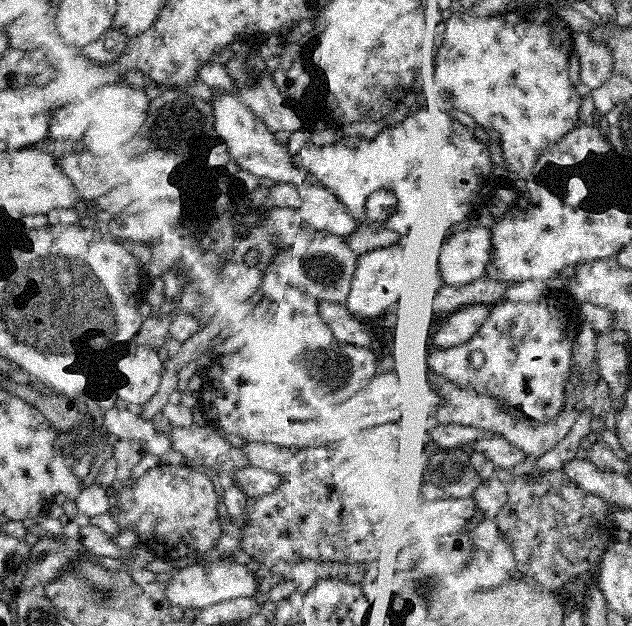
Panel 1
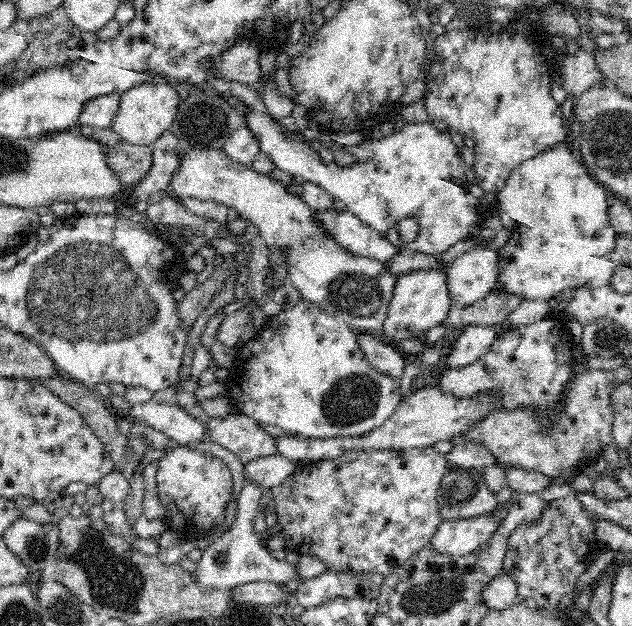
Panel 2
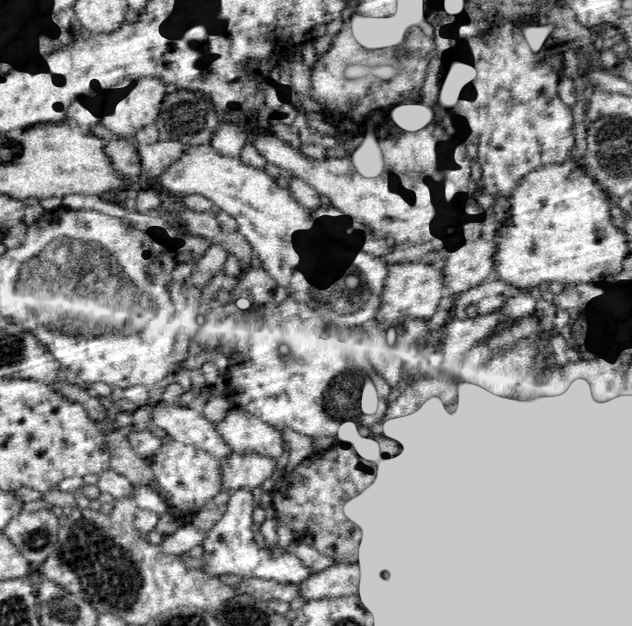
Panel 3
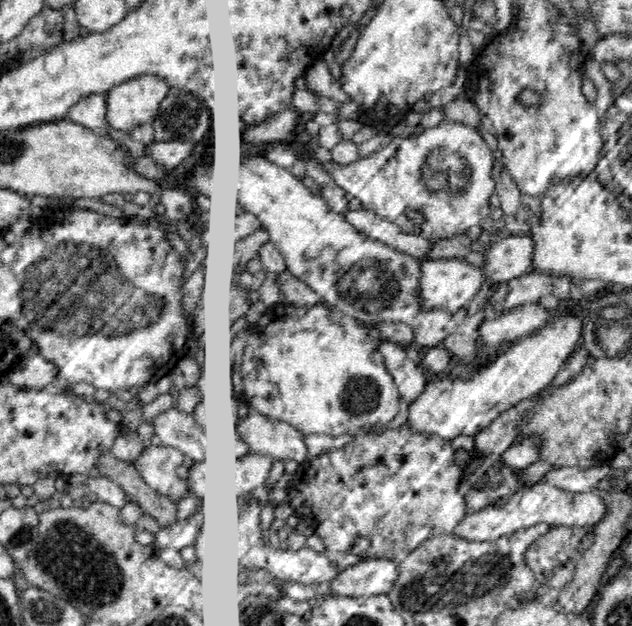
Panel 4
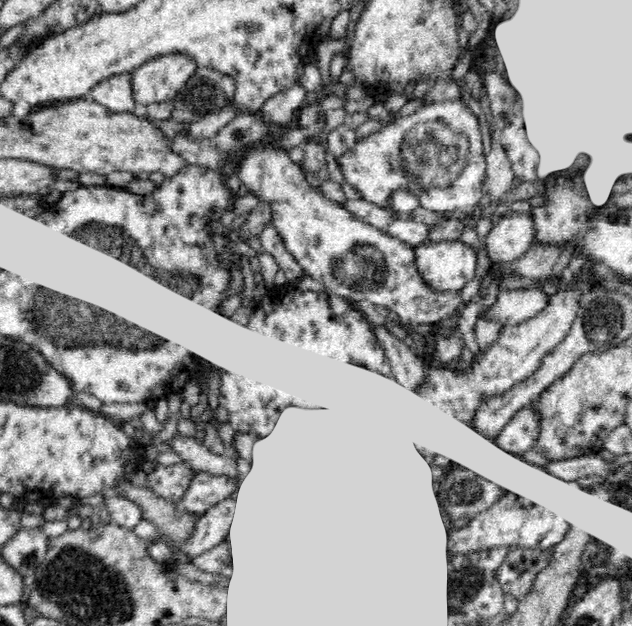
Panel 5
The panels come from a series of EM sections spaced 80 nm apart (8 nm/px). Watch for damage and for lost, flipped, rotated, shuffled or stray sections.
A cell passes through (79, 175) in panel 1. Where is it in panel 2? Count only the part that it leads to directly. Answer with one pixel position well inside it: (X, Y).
(133, 163)

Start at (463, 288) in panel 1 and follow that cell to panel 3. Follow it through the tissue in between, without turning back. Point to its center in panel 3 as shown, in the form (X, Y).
(490, 297)

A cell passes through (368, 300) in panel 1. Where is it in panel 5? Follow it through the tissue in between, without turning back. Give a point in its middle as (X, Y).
(448, 267)

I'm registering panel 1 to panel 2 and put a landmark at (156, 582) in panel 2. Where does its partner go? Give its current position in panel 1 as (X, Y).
(141, 596)

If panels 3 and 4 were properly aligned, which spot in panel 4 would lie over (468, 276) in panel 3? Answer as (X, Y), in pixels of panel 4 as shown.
(493, 275)

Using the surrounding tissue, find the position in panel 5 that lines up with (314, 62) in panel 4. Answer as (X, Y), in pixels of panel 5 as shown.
(311, 45)

